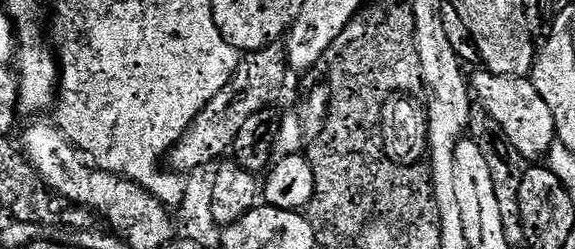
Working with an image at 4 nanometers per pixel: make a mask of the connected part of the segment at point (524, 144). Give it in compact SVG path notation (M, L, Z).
M482 68L476 70L476 74L473 76L471 74L469 78L474 97L481 109L489 112L489 116L493 116L497 124L501 124L513 148L517 148L517 152L524 160L539 160L547 156L557 142L553 113L545 104L545 100L541 98L541 93L537 92L534 84L527 78L497 76Z

